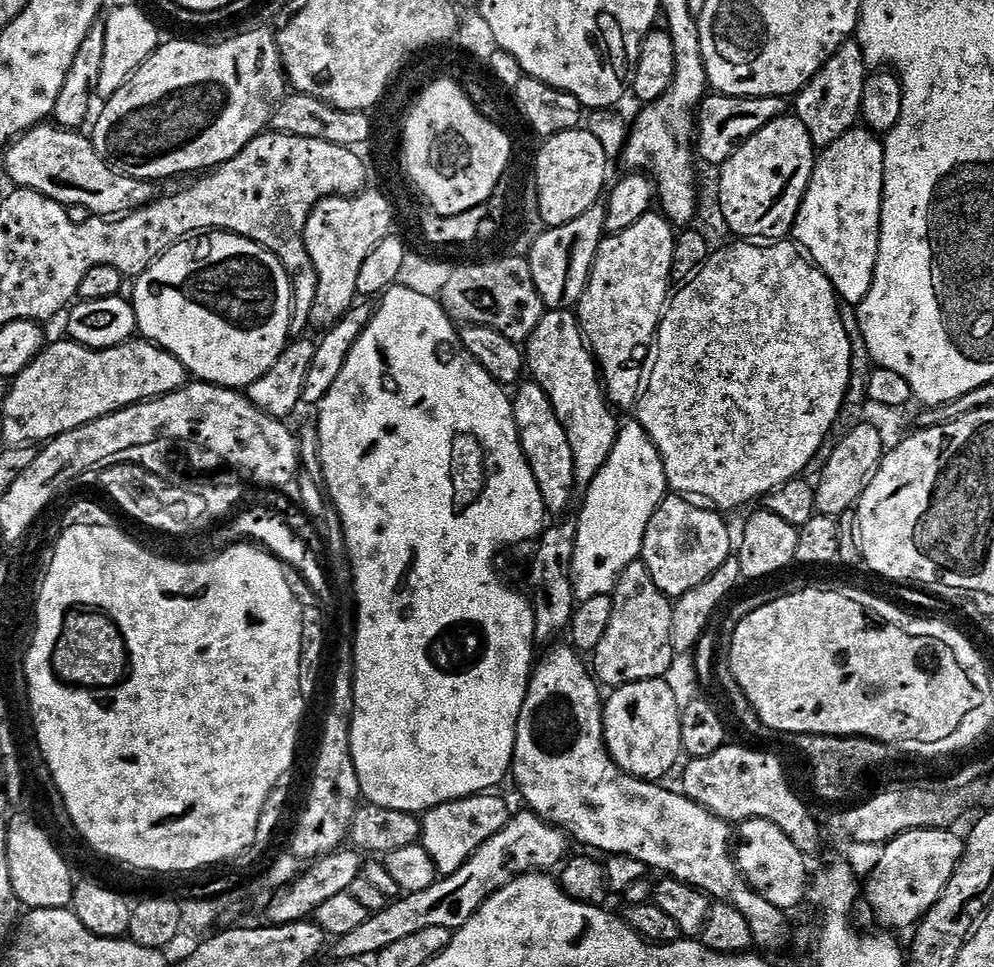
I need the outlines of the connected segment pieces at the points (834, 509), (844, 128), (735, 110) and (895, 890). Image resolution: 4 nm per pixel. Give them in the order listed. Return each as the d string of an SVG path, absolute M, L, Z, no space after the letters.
M862 424L841 440L835 441L835 448L830 460L819 469L820 481L815 481L816 511L821 516L843 517L843 512L851 513L860 503L860 495L878 470L885 450L881 435L874 426Z
M849 42L824 63L822 70L814 74L812 81L802 91L796 93L794 115L800 119L802 126L806 126L806 130L810 130L810 138L817 149L828 148L838 142L842 134L857 127L862 106L862 90L869 75L870 70L864 65L860 45Z
M709 94L704 97L696 118L695 151L699 159L708 164L722 166L735 154L737 147L749 140L762 126L770 126L789 111L790 104L782 96L722 96Z
M915 828L883 845L880 861L872 868L862 896L872 907L877 925L888 930L908 928L920 923L946 890L954 870L964 857L965 837L947 828Z

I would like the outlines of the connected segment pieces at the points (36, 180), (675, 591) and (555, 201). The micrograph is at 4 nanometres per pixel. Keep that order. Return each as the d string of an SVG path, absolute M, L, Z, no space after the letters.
M52 122L38 124L13 140L7 154L2 157L2 164L16 188L41 192L46 198L57 200L68 208L84 208L96 218L126 216L151 204L158 195L153 181L130 178L108 167L83 131L62 128Z
M669 494L665 496L664 501L654 510L654 518L650 518L650 526L646 526L646 538L640 551L644 564L650 570L650 578L654 578L658 590L662 590L669 598L678 598L694 586L706 582L722 562L730 559L734 552L734 536L728 533L728 524L723 520L719 511L711 507L703 506L699 508L699 503L685 498L680 494Z
M586 130L550 136L541 144L544 145L536 156L534 187L542 210L542 222L550 228L566 226L566 222L574 222L578 214L586 214L586 210L605 195L610 157L602 150L598 138Z

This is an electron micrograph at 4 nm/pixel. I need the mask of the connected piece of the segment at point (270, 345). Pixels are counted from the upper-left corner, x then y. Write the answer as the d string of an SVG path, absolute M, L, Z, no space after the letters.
M209 231L207 234L197 235L195 238L185 238L179 240L172 248L167 248L152 265L141 274L135 277L134 296L130 301L134 314L136 315L136 327L139 335L145 340L150 340L164 348L197 381L205 384L217 384L220 388L234 388L237 390L247 389L249 384L253 384L278 358L290 343L290 318L292 317L292 283L288 277L287 270L282 266L282 262L270 250L266 250L260 244L255 244L252 240L247 240L241 236L236 236L232 232Z

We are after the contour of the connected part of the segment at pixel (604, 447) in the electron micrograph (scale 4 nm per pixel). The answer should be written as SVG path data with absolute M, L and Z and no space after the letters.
M545 311L542 322L534 326L534 334L530 334L526 342L524 358L527 375L546 390L550 406L554 406L554 414L558 414L558 422L562 422L566 438L570 438L576 487L586 490L598 470L606 466L606 458L610 458L610 450L614 450L614 442L620 433L620 424L616 420L617 413L606 399L600 369L584 339L575 311Z

